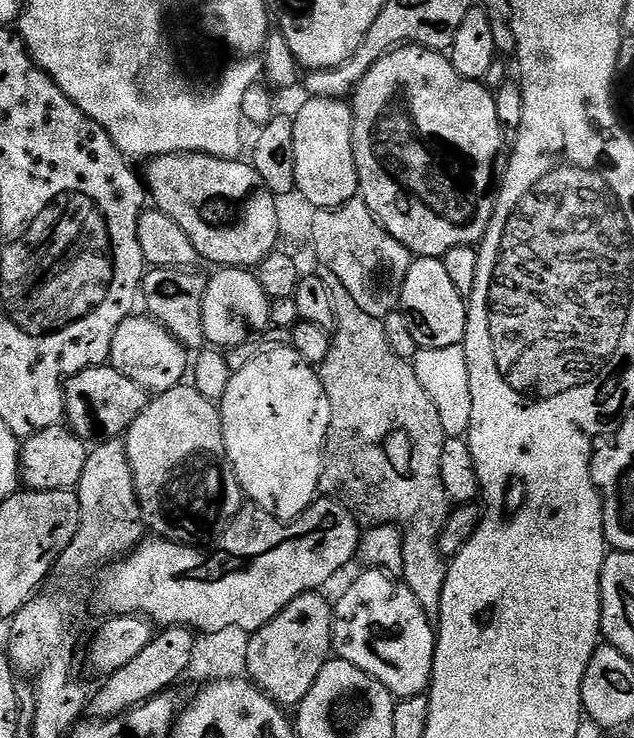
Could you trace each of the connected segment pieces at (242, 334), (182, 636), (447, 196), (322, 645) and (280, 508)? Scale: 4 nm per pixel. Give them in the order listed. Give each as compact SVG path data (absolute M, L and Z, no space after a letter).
M224 266L208 276L202 302L204 339L213 349L227 350L242 346L257 334L268 331L272 323L272 301L258 282L255 271L239 266Z
M166 628L153 635L146 650L142 650L142 654L134 658L134 662L122 666L122 670L118 670L101 683L104 685L96 693L91 693L86 705L87 715L96 722L109 720L126 710L137 708L162 692L169 691L175 685L172 683L179 681L186 666L190 665L196 639L191 628Z
M410 44L407 46L401 46L392 49L387 52L382 58L378 58L378 62L374 62L362 79L356 83L356 87L350 97L350 107L352 109L352 141L354 142L354 162L356 163L356 169L358 170L358 182L360 183L360 191L358 193L359 199L366 202L366 206L376 215L377 220L380 221L381 226L385 228L390 235L398 242L402 242L402 246L406 246L408 251L412 253L413 257L419 258L421 256L434 256L437 258L443 258L450 250L454 250L454 246L476 246L479 245L481 238L486 234L486 230L490 226L490 218L494 214L494 206L496 205L496 192L494 189L498 184L498 165L501 163L500 151L505 151L506 133L504 127L498 122L498 110L496 109L495 95L488 88L484 86L479 80L467 80L462 78L462 74L458 74L458 70L454 70L451 59L443 51L434 48L422 48L419 44Z
M319 591L302 593L249 638L247 675L281 706L299 706L306 694L310 694L310 686L314 686L322 666L333 655L333 605L329 601L327 604L320 595Z
M277 346L267 349L257 354L250 362L246 362L246 366L242 366L242 370L231 373L226 392L218 401L218 407L228 462L236 472L236 477L240 483L240 491L256 507L264 512L269 512L275 520L287 522L299 518L312 505L313 500L317 499L320 492L320 475L324 465L324 443L328 437L328 427L330 426L330 402L320 381L319 371L313 365L307 364L302 358L302 354L295 352L291 346Z

